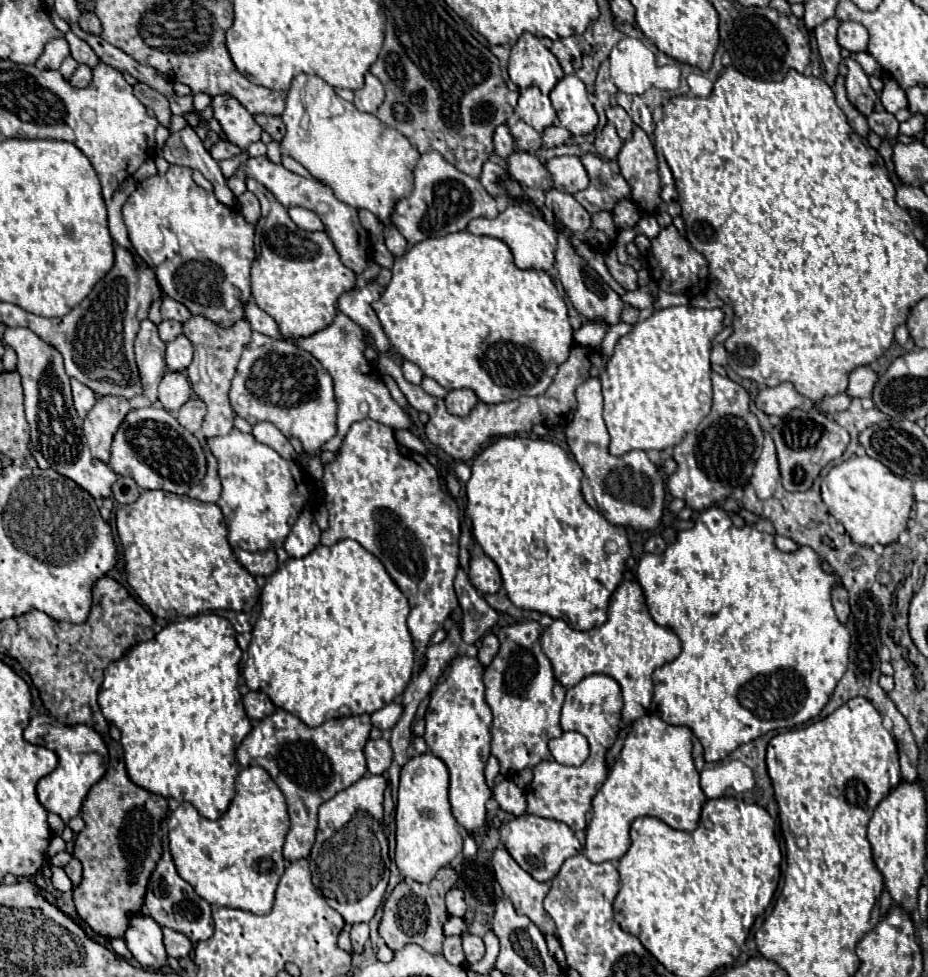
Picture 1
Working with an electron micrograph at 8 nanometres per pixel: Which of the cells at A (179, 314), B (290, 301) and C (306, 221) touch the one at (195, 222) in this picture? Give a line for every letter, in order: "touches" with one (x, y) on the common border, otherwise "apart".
A: touches (179, 302)
B: touches (252, 262)
C: apart

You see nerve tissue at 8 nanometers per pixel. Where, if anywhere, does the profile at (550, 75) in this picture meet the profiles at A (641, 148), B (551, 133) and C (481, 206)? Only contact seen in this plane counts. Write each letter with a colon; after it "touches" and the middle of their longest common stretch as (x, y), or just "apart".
A: apart
B: apart
C: apart

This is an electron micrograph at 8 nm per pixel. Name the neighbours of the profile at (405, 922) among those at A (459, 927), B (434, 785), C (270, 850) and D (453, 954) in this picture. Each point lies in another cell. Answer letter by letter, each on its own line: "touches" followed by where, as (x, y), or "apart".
A: touches (443, 925)
B: touches (429, 881)
C: apart
D: touches (442, 945)

